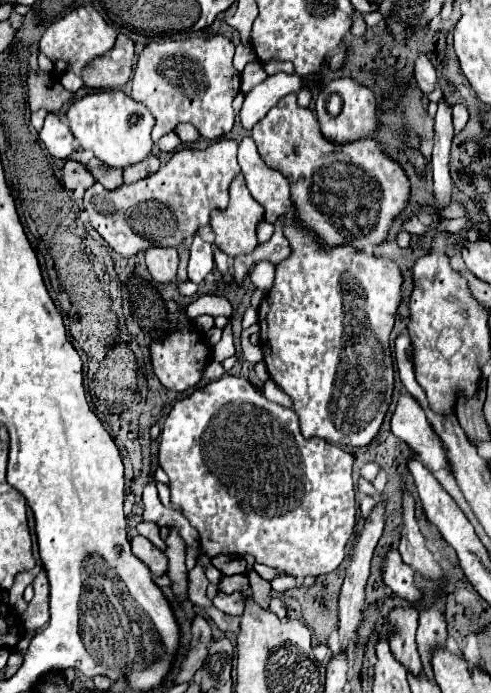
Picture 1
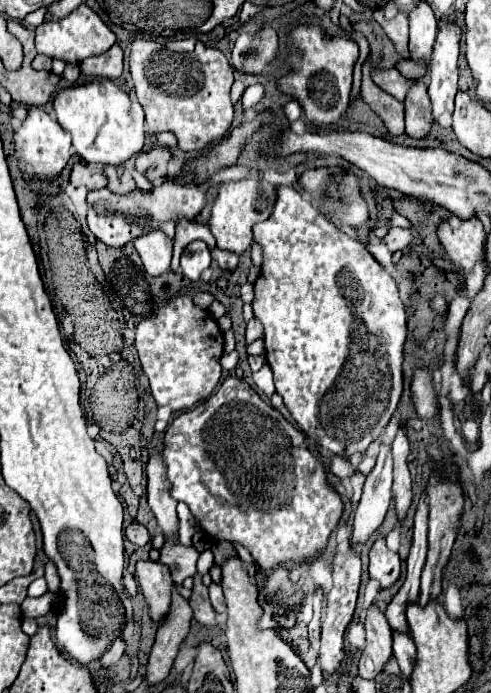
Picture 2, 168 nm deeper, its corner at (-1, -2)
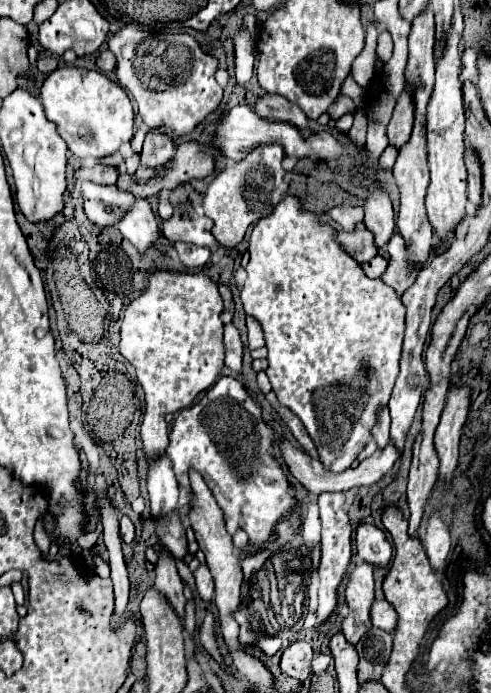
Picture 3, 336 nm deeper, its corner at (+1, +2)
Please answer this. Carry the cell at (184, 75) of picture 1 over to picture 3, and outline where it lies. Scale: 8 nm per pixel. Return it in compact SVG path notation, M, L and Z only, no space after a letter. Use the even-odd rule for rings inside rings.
M127 23L107 39L107 45L117 57L115 75L119 85L131 93L139 117L151 131L191 133L223 97L223 89L215 81L217 59L203 53L199 43L187 33L155 33Z

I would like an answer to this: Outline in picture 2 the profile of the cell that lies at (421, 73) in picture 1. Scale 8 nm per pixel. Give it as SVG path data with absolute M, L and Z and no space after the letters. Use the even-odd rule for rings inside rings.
M421 1L409 15L409 53L411 61L423 61L429 67L431 47L435 45L437 19L431 7Z

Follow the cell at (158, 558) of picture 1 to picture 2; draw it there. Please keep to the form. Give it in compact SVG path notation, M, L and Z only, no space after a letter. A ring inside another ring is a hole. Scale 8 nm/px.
M139 559L135 575L143 589L143 595L147 597L151 617L155 621L161 621L169 611L171 587L173 587L173 579L171 575L167 575L167 567L163 567L163 563L159 561Z

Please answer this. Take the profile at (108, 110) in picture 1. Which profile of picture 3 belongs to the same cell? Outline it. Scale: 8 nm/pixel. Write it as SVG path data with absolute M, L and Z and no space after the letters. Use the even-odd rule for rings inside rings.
M59 67L41 83L41 101L45 115L57 125L57 133L67 147L81 159L103 159L115 153L121 143L133 137L133 107L127 93L101 71Z

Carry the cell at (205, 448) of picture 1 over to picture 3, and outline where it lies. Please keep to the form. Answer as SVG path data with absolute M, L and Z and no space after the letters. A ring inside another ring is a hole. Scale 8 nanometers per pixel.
M235 377L217 379L201 401L177 415L169 433L167 455L173 461L179 487L187 493L187 471L197 469L225 513L227 531L233 535L237 529L245 529L255 547L267 545L275 525L297 507L295 491L285 479L283 465L275 459L273 429L265 423L261 407Z

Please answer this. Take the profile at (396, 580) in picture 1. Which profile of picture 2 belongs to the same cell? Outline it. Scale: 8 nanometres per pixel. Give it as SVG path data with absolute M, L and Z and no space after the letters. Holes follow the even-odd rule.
M377 539L369 553L369 577L379 581L381 589L389 589L401 575L401 559L385 545L385 539Z

